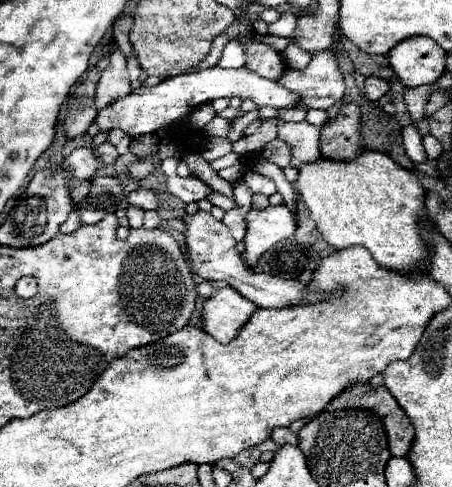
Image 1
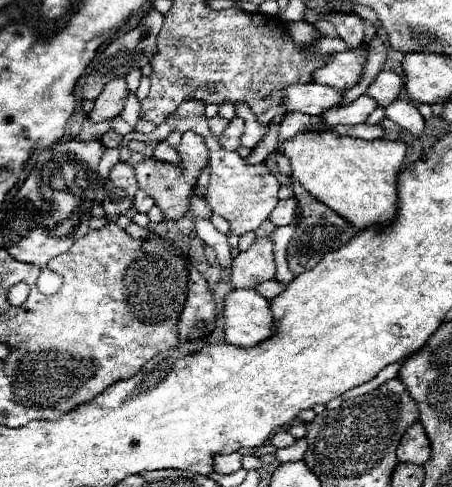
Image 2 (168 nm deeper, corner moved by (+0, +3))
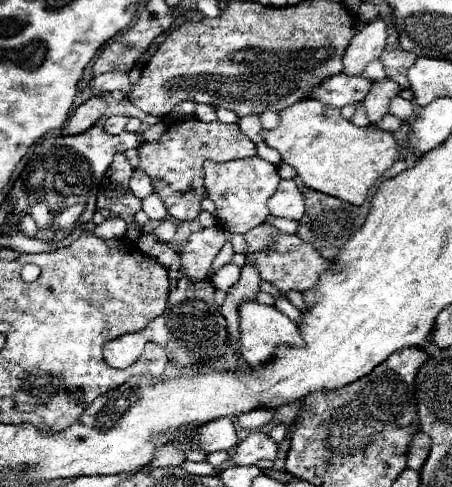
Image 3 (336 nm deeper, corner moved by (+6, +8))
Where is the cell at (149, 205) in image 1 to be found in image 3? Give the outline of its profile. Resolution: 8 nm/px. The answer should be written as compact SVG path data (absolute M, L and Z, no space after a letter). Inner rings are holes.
M180 120L174 122L166 134L154 142L148 144L144 142L138 148L140 154L140 170L144 170L154 184L154 192L162 198L168 214L176 220L194 220L198 216L200 200L204 198L204 160L214 160L214 162L228 162L236 158L246 158L254 156L254 144L252 140L242 134L238 124L224 124L224 122L184 122Z

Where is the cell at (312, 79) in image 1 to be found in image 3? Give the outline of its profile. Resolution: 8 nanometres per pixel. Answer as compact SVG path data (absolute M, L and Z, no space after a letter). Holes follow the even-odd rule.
M376 18L376 20L368 22L366 28L350 40L350 44L342 56L342 64L344 64L342 72L350 74L350 76L362 74L368 62L380 58L380 54L386 46L386 38L388 38L386 20Z

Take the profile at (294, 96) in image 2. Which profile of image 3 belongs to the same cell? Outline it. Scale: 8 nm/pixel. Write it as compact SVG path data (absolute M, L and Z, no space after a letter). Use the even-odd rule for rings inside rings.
M336 74L324 80L324 84L318 84L312 92L308 92L308 98L314 98L332 108L342 108L344 104L360 102L370 90L370 84L372 82L366 80L362 74L358 76Z

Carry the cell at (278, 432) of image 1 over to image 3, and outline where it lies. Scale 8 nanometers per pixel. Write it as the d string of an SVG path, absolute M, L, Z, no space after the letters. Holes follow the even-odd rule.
M252 432L244 442L238 444L238 450L232 458L228 458L220 468L228 468L232 464L246 464L252 466L262 458L274 460L278 444L264 432Z

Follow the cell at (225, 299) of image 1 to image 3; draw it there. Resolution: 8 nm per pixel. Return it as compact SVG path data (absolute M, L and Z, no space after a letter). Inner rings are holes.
M244 300L238 312L240 312L240 340L238 340L240 348L238 350L242 360L246 364L252 364L252 368L266 362L274 354L278 344L290 344L290 346L304 344L298 334L298 326L288 316L284 316L276 306L266 306L256 300Z

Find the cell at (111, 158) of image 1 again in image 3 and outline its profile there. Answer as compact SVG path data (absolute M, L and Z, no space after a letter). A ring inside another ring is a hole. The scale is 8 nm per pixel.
M110 116L110 118L106 118L106 122L102 124L102 128L104 128L104 132L108 132L108 134L118 134L118 132L124 130L126 120L128 120L128 118L124 118L124 116Z

